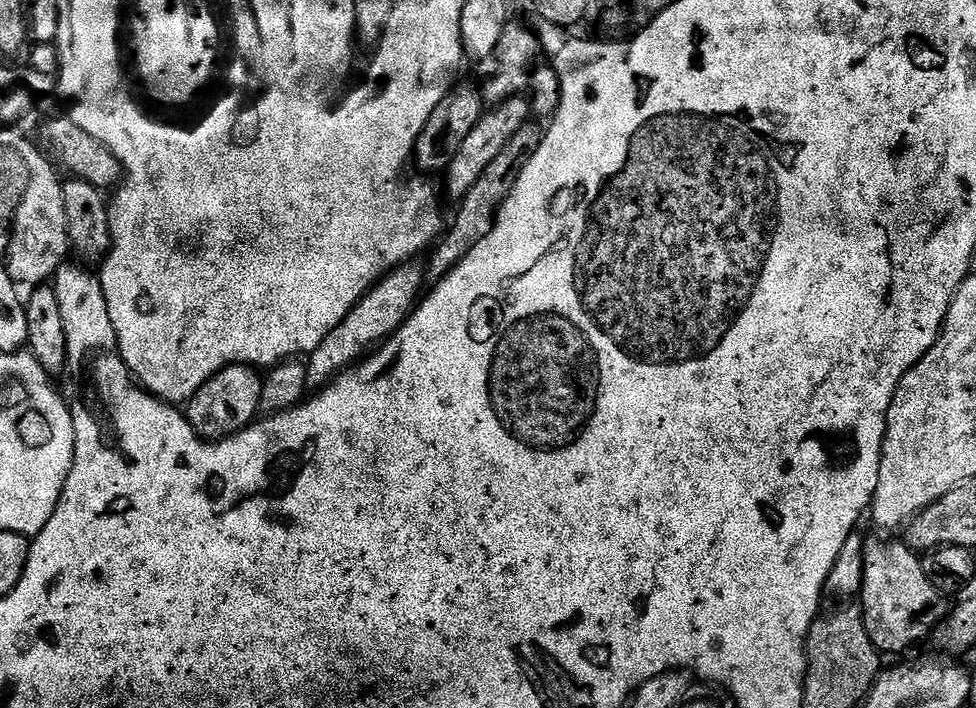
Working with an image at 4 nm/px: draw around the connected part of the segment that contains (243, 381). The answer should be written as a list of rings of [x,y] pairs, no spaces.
[[[231,364],[214,374],[186,405],[186,415],[203,440],[225,440],[241,432],[257,419],[262,402],[264,376],[247,364]]]

